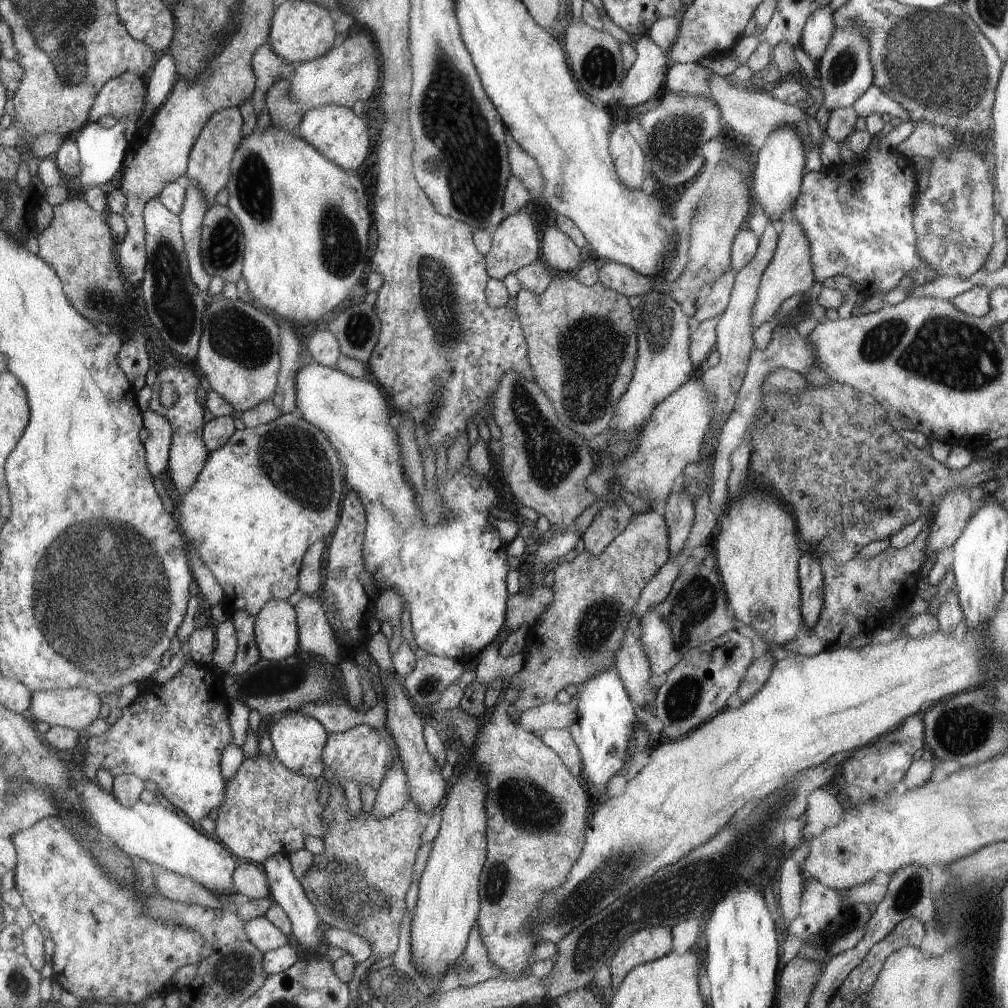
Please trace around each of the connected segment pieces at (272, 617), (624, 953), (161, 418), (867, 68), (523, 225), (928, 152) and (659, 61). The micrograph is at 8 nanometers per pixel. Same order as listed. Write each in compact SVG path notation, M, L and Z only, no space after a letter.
M273 599L256 616L256 635L263 659L281 662L300 650L296 605Z
M651 925L629 935L608 964L613 988L620 986L623 977L640 964L659 959L672 950L671 929L663 925Z
M150 408L144 412L144 423L150 432L147 444L145 444L147 446L149 470L154 474L154 478L157 479L161 474L169 472L174 428L165 415L152 411Z
M841 27L832 31L826 51L818 60L815 68L821 90L823 90L822 104L829 111L841 107L849 107L872 84L872 62L868 59L868 42L851 27Z
M530 207L500 224L492 236L491 250L486 254L492 278L505 278L542 257L539 230L540 226L533 222Z
M915 123L913 126L914 132L908 136L906 143L895 148L908 159L915 155L931 160L938 153L945 153L951 149L958 140L943 127L929 123Z
M643 35L634 44L636 57L622 78L622 95L618 100L625 108L644 103L651 95L659 94L669 66L667 52Z

